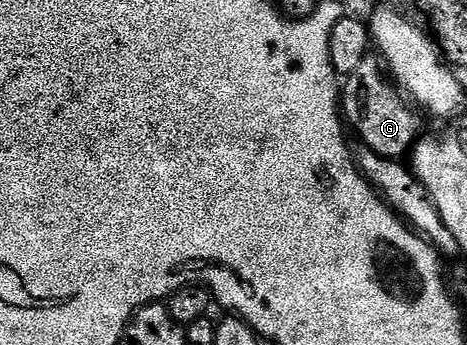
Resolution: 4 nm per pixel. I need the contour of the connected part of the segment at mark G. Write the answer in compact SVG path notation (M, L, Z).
M371 55L366 57L361 67L357 67L357 71L353 71L350 77L346 78L341 89L341 112L346 124L353 133L355 128L356 135L363 140L362 144L366 148L372 149L378 157L397 161L406 158L415 148L416 141L420 140L418 117L420 114L393 84L384 66L378 60L375 62L374 58Z

